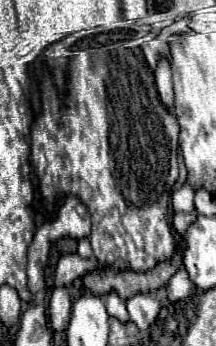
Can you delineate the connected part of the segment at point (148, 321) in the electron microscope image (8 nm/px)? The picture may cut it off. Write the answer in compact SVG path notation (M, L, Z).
M137 294L137 296L127 300L127 310L129 310L131 322L139 330L145 330L155 322L155 318L161 310L161 304L151 294Z

